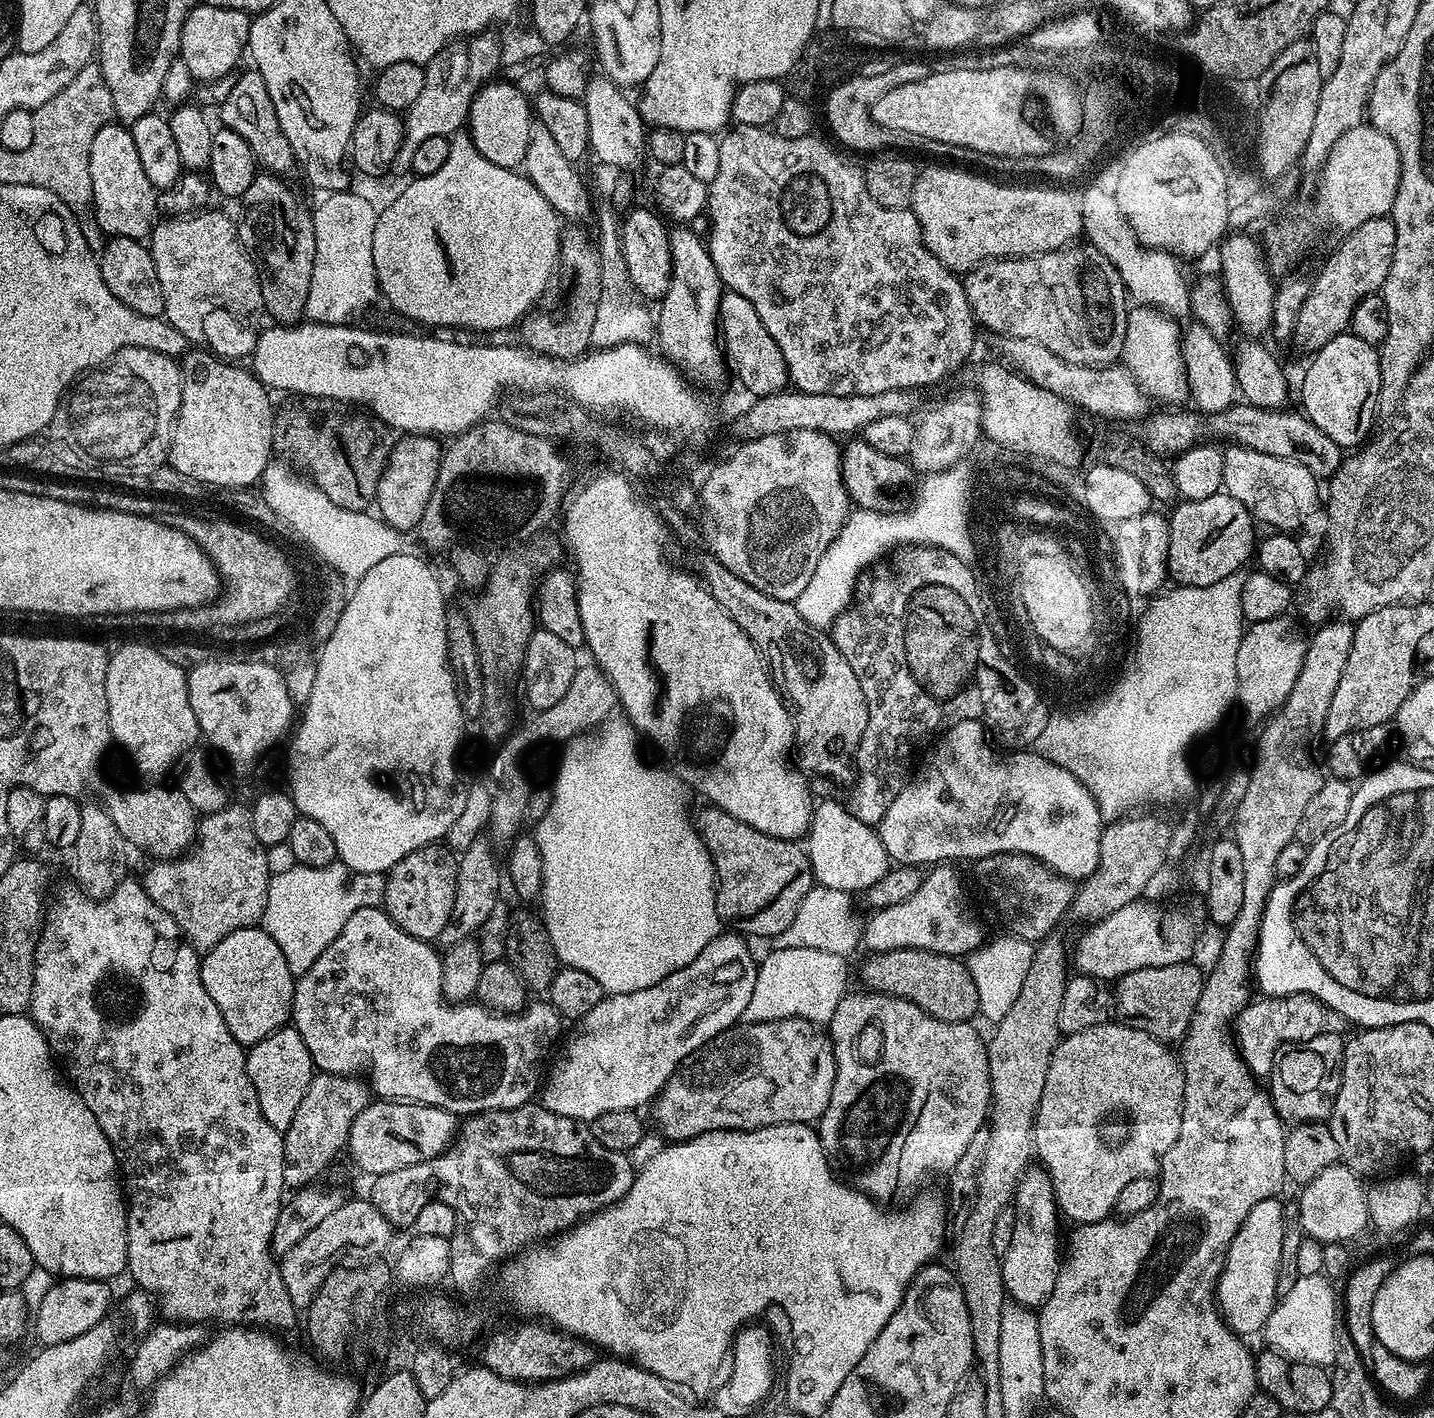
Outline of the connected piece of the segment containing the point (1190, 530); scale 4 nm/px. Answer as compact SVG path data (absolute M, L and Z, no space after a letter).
M1221 490L1214 493L1213 496L1210 498L1203 498L1199 499L1198 501L1181 499L1179 503L1177 503L1172 509L1174 509L1173 512L1170 512L1170 515L1168 516L1168 574L1169 577L1171 577L1171 579L1175 581L1177 585L1214 586L1214 582L1218 582L1219 580L1221 580L1222 578L1226 578L1230 574L1241 571L1241 569L1245 567L1243 564L1253 557L1254 543L1257 541L1258 538L1258 535L1256 536L1255 532L1252 530L1252 526L1254 527L1254 519L1251 513L1248 512L1246 506L1238 502L1238 498L1229 496L1227 492Z

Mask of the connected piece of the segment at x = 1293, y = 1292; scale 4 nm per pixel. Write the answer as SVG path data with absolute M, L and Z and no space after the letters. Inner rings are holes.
M1323 1274L1299 1276L1294 1286L1277 1299L1276 1308L1264 1323L1262 1337L1271 1351L1280 1352L1288 1360L1316 1364L1319 1368L1333 1367L1340 1354L1340 1366L1332 1372L1332 1384L1340 1384L1340 1377L1352 1376L1352 1368L1362 1359L1350 1341L1342 1339L1342 1312L1338 1307L1338 1292L1332 1286L1333 1281Z

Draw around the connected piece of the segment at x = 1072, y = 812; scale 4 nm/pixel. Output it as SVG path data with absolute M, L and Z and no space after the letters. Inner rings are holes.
M963 720L956 722L954 726L945 728L939 733L938 739L935 741L936 749L932 752L932 757L924 764L924 769L920 773L913 775L908 783L898 794L898 798L894 798L894 802L890 802L890 810L886 810L886 814L879 822L878 833L882 846L888 852L889 857L897 865L915 865L915 866L936 866L941 862L956 862L952 860L969 860L975 862L981 860L984 856L993 856L999 852L1017 852L1018 854L1026 854L1033 856L1035 860L1040 860L1046 867L1066 877L1067 880L1073 882L1083 882L1092 875L1098 866L1098 856L1100 854L1100 834L1102 831L1102 817L1096 801L1091 796L1090 790L1081 781L1070 774L1070 771L1064 770L1060 766L1056 766L1046 758L1042 757L1035 750L1012 750L1009 756L999 756L994 749L988 745L989 737L986 735L986 729L978 720Z

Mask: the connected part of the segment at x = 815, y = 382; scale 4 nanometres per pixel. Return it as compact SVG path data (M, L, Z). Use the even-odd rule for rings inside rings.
M732 126L719 137L718 174L708 184L708 236L706 245L710 258L720 275L725 289L737 292L758 312L759 318L778 344L788 367L791 387L806 394L882 394L895 388L921 390L927 384L936 384L956 372L968 360L976 344L976 328L972 307L966 298L964 281L952 272L924 244L918 218L911 207L887 208L878 206L866 190L863 171L847 164L828 144L813 134L802 138L782 138L774 130L758 126Z

